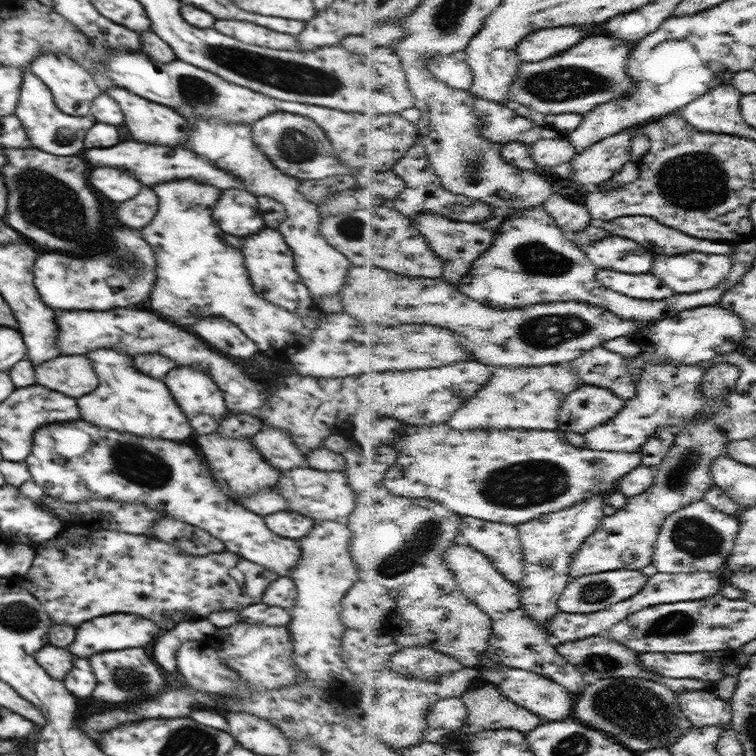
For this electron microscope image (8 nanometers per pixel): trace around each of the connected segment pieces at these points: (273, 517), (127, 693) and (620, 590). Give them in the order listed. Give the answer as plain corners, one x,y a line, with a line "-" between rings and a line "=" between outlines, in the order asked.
276,512
276,514
268,514
264,520
274,534
292,539
306,536
316,523
315,520
296,512
=
128,648
128,650
114,650
108,654
90,656
92,670
98,678
98,686
94,696
102,704
123,704
130,700
138,700
144,696
154,696
164,688
164,674
159,665
154,664
153,658
146,654
144,648
=
610,570
598,574
588,574
571,581
564,591
559,605
562,611
571,613
596,613
619,602
627,601
642,592
651,580
643,570

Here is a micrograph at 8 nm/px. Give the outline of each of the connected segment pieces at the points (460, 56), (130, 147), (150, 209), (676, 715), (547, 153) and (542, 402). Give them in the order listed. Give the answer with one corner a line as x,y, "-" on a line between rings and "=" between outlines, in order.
460,51
450,56
438,55
429,60
430,70
442,81
458,90
470,90
475,81
473,68
467,59
467,52
=
134,140
122,141
116,144
116,146
110,146
110,148
90,148
90,150
84,150
84,158
94,168
100,168
100,166
126,168
126,170
130,170
134,174
136,180
140,180
146,186
154,186
180,179
192,179
196,183
216,186
220,190
226,190
226,188
242,188
242,182
236,176
232,176
230,172
218,170
218,167
214,167
214,164
208,162
208,159
183,147
158,146
156,144
144,144
=
142,188
142,192
138,196
134,196
132,200
114,206
116,218
124,226
130,226
130,228
142,228
142,226
150,224
149,222
155,217
157,210
158,198
150,188
=
650,672
646,677
606,678
597,684
591,684
587,693
578,696
573,716
584,724
608,732
638,755
652,749
672,747
686,732
695,727
692,719
680,707
677,693
664,683
652,680
=
543,137
532,145
536,163
540,167
550,167
551,171
560,164
573,162
578,150
570,139
547,139
=
567,364
540,366
494,366
495,376
468,404
451,418
456,430
480,430
492,428
530,428
556,430
564,403
572,392
582,385
573,367

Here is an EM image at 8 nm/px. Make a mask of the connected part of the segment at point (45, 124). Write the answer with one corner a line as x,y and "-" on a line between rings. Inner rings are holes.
27,67
23,69
19,103
13,114
19,117
32,147
56,156
74,156
74,154
80,156
80,150
84,150
84,144
82,144
84,134
97,122
92,114
76,117
58,110
53,101
51,90

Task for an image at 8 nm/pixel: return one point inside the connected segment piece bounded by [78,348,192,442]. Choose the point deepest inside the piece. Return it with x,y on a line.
128,401

